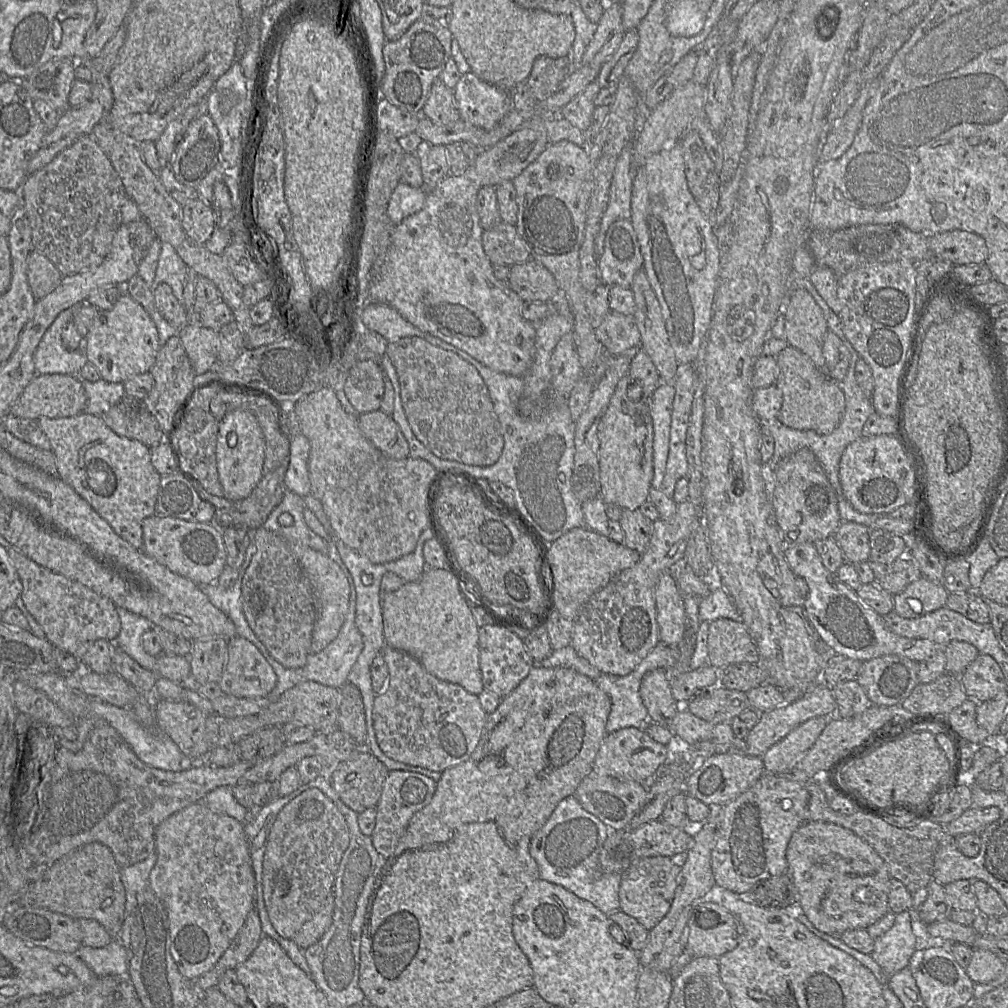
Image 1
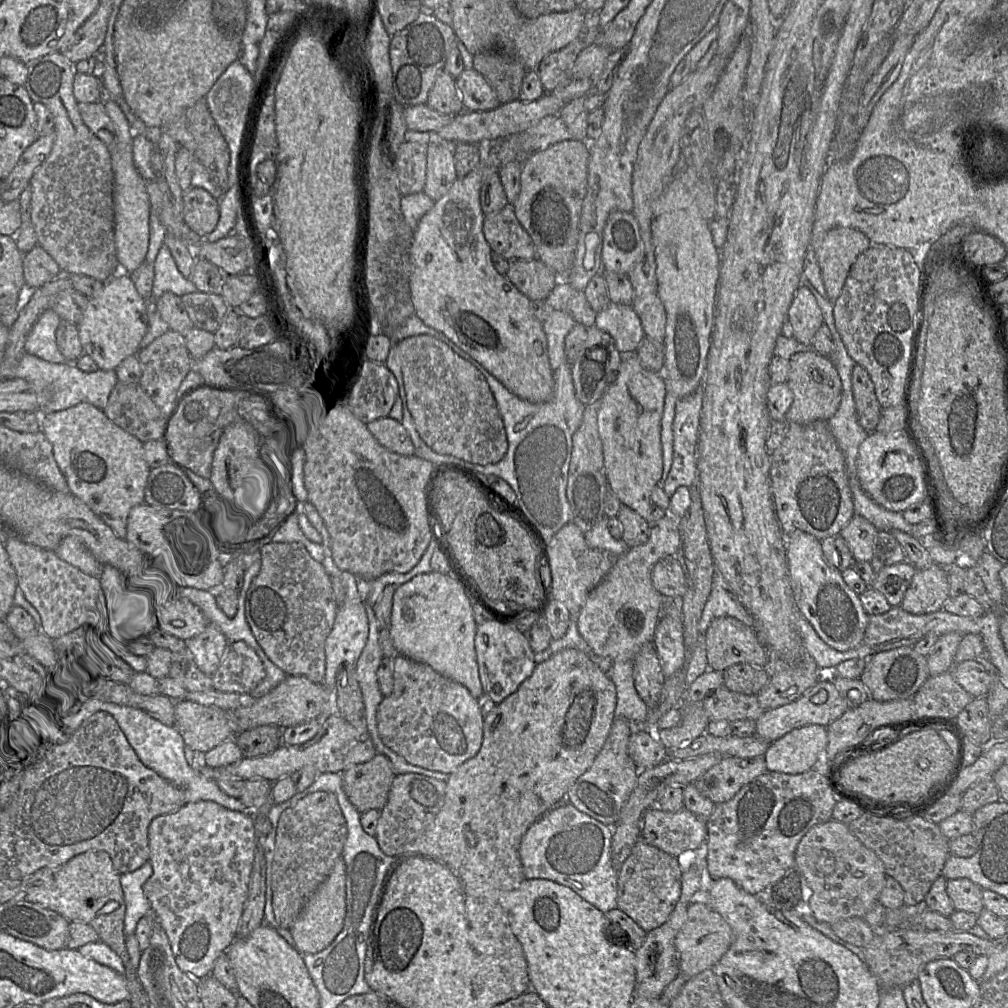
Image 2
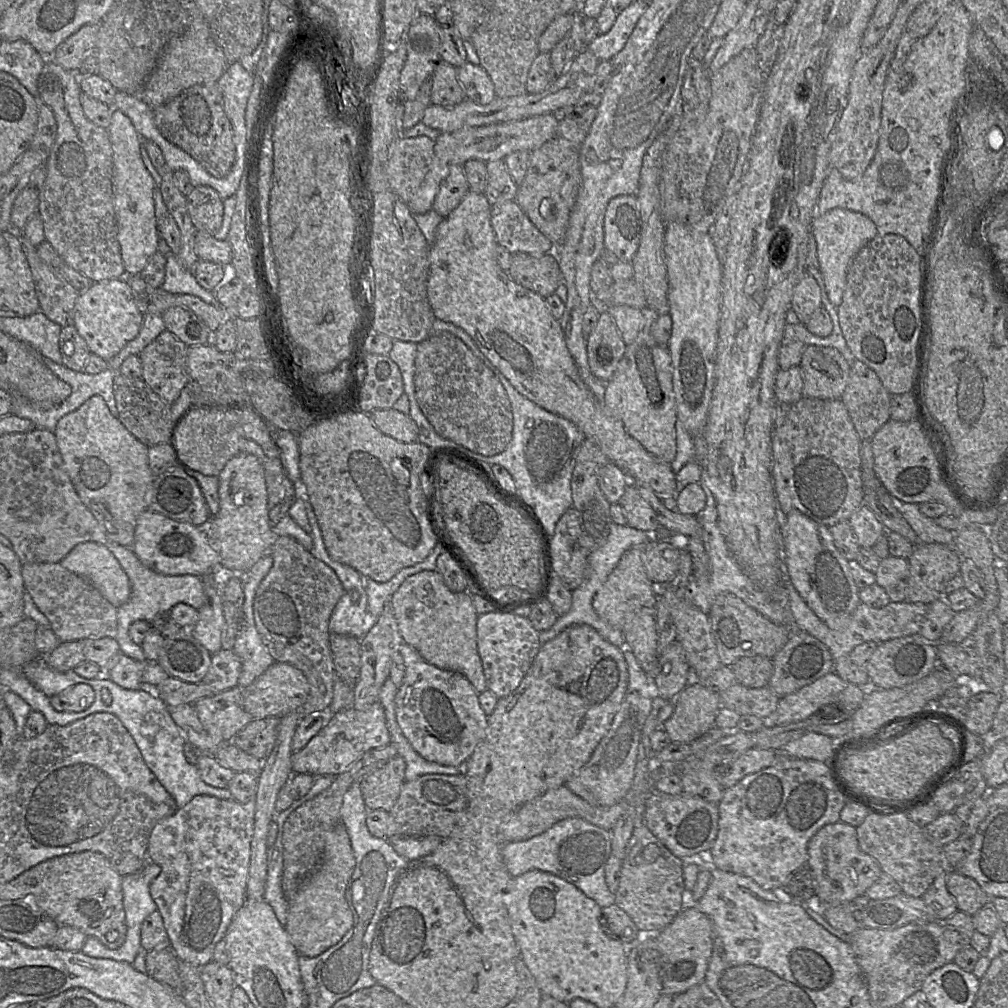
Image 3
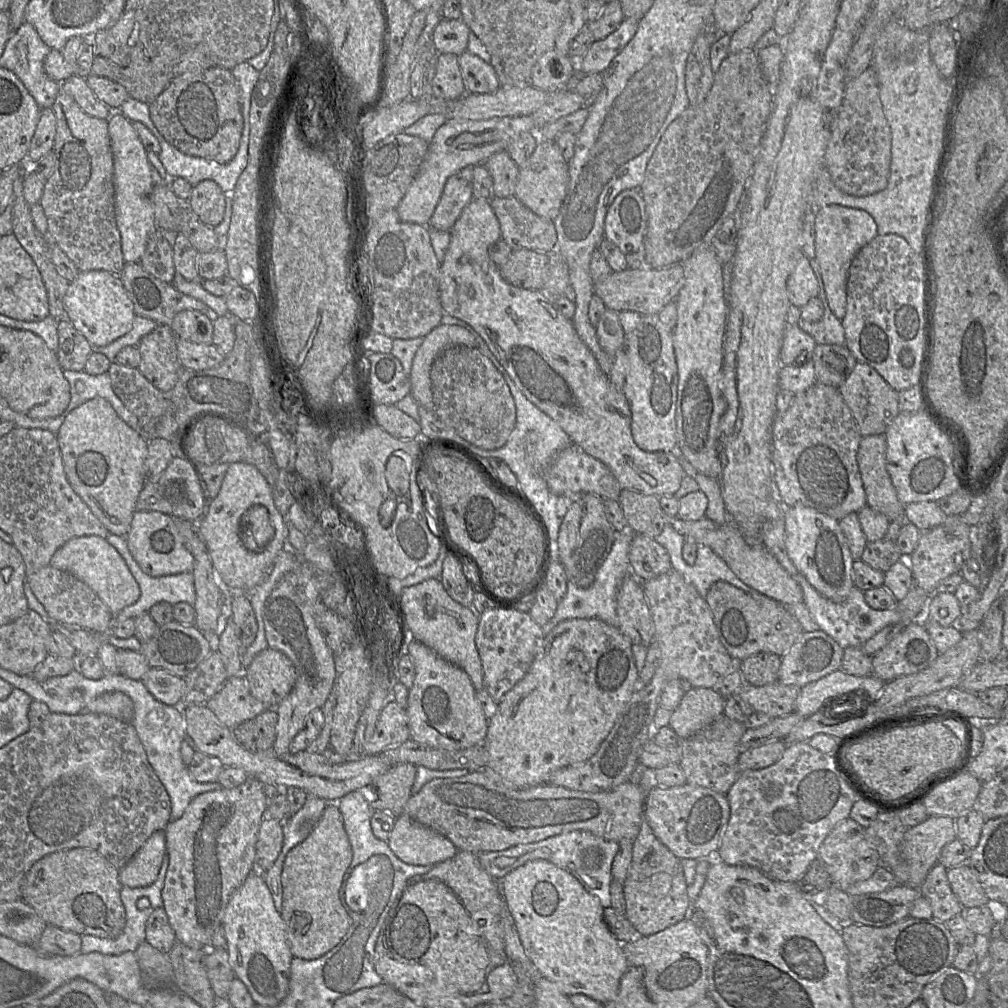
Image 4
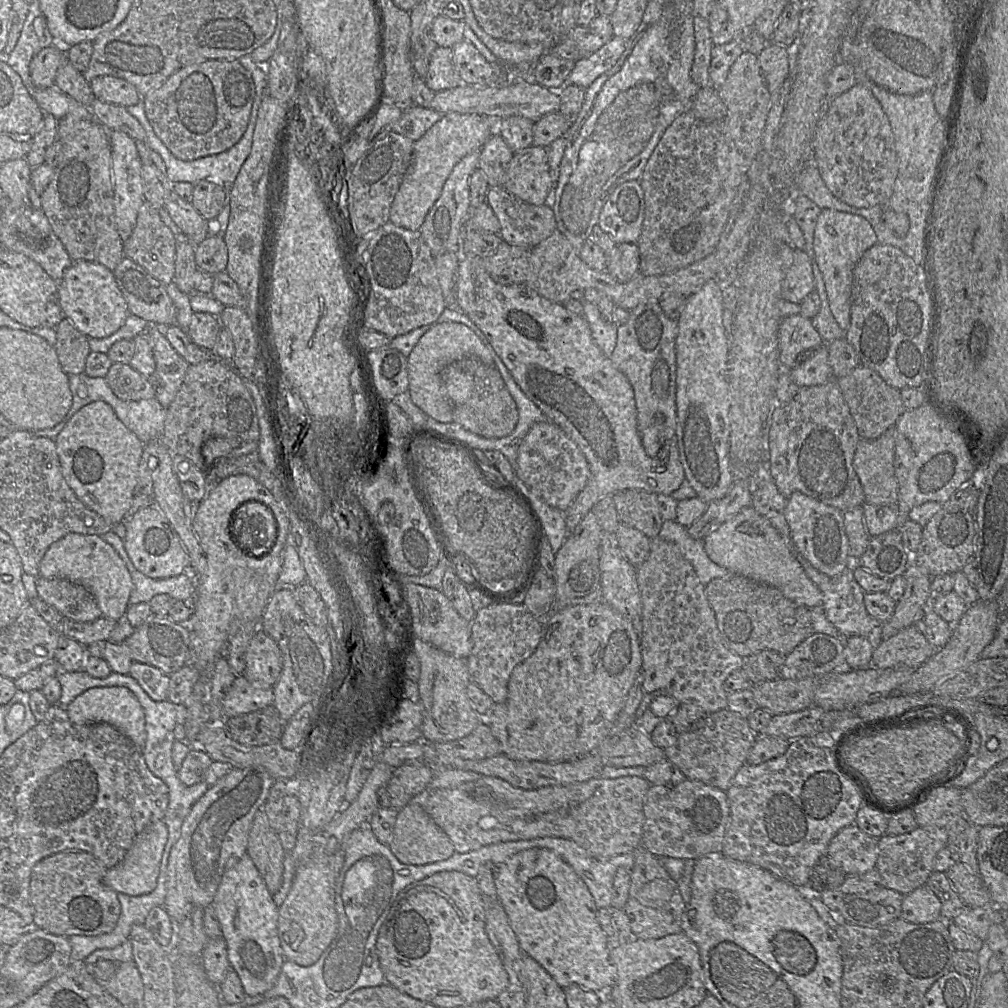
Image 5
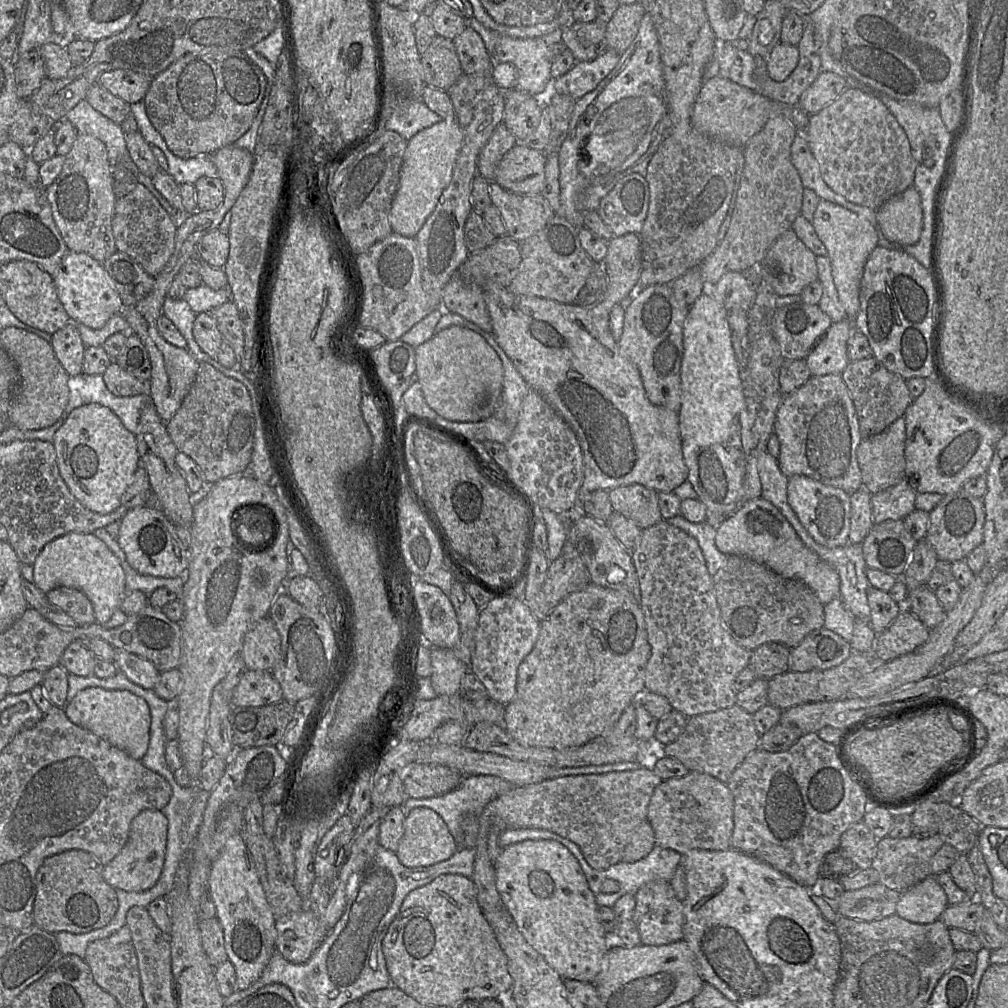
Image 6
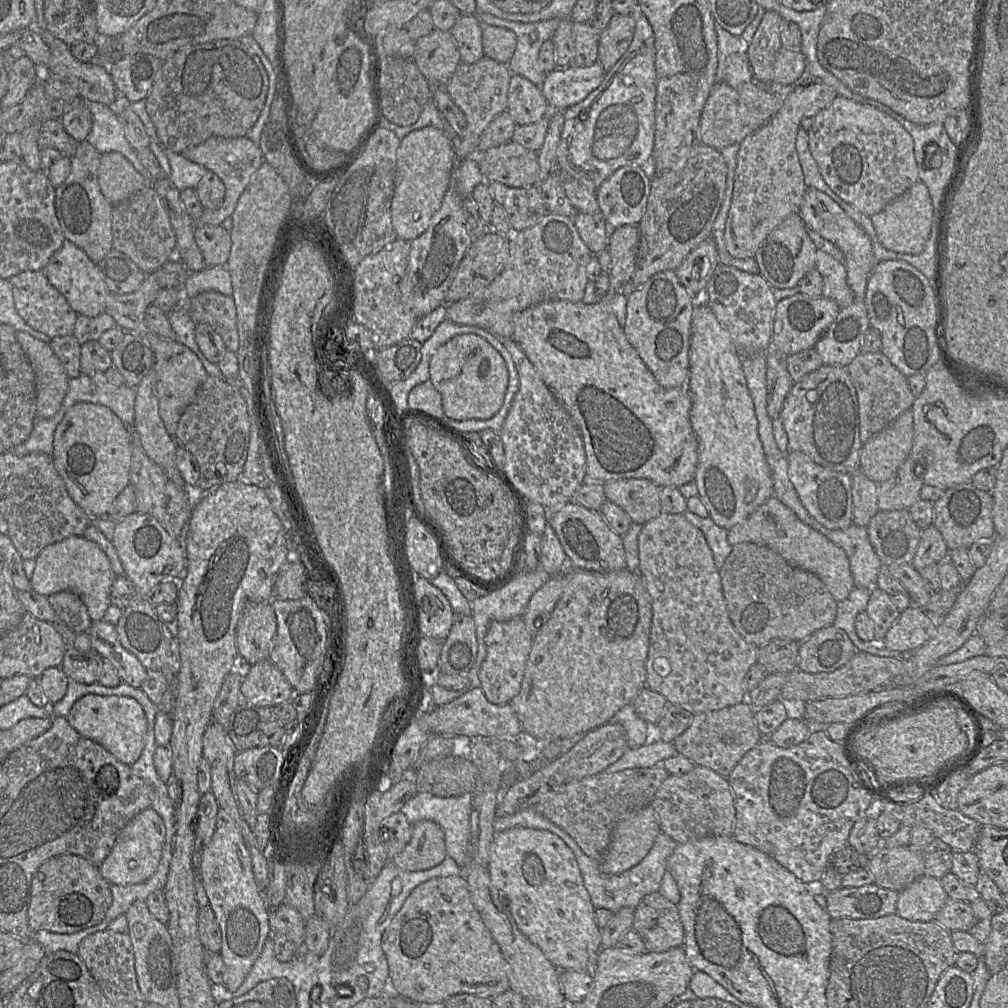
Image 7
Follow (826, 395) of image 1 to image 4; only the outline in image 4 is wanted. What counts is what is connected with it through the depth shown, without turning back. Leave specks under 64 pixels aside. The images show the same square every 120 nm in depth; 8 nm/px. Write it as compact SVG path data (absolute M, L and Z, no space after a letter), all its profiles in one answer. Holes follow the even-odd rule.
M816 344L811 360L814 364L815 383L838 388L850 375L857 360L846 346Z

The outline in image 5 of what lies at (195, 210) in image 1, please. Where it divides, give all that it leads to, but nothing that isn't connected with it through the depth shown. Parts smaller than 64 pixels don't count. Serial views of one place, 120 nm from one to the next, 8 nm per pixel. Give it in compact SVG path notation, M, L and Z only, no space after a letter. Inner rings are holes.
M201 180L194 185L191 204L207 221L217 218L224 207L225 190L223 187Z

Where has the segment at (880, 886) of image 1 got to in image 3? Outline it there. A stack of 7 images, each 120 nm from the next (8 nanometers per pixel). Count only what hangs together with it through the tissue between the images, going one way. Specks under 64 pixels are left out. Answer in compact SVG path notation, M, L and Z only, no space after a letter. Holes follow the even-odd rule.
M838 821L820 828L807 844L807 865L816 879L816 896L822 906L848 903L865 894L882 873L877 860L859 846L856 827Z

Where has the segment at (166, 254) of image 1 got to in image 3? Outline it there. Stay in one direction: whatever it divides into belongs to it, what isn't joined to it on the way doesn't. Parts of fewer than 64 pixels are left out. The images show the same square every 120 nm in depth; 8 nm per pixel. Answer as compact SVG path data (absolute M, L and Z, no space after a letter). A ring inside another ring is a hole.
M170 253L164 256L166 257L165 277L160 286L161 289L173 294L194 295L204 302L224 310L213 292L201 287L192 271L185 269L177 260L175 254Z

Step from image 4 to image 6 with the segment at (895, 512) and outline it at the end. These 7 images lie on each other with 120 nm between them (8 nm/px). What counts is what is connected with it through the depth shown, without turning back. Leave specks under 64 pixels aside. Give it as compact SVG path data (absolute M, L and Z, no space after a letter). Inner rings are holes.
M904 414L892 422L882 432L867 438L862 438L856 457L861 471L863 487L871 494L875 494L900 482L905 475L905 418Z

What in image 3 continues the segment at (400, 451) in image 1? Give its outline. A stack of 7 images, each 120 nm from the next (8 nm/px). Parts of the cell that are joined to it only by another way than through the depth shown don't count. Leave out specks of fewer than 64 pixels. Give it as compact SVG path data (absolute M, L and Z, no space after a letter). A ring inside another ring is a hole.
M394 408L378 409L368 415L383 434L403 443L418 442L417 425L409 415Z

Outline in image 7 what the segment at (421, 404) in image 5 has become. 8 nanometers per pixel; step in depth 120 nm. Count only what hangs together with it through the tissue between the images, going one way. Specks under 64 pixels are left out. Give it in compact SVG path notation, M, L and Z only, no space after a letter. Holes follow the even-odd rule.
M460 334L441 345L431 357L429 374L429 380L441 394L445 415L457 421L492 418L500 410L508 386L503 358L476 334Z

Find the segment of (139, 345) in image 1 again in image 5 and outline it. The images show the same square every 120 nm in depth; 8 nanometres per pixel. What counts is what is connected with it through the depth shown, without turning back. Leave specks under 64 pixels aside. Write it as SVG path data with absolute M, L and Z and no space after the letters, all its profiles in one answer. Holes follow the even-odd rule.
M90 261L72 262L58 282L58 298L64 318L88 338L106 338L125 323L129 310L113 272Z

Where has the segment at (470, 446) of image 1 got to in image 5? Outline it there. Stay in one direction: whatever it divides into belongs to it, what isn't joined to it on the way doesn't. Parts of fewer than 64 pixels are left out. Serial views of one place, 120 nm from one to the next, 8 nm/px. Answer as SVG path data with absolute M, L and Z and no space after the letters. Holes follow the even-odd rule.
M465 356L445 367L441 378L453 402L453 422L484 438L503 438L518 422L516 404L495 365L487 365L476 356Z

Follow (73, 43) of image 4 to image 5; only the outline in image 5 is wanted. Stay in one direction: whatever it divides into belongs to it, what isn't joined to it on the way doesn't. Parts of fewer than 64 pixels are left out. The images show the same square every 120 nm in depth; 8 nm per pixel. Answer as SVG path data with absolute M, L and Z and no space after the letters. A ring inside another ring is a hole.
M54 46L39 51L29 65L33 84L38 88L55 86L57 72L68 60L66 52L62 52Z

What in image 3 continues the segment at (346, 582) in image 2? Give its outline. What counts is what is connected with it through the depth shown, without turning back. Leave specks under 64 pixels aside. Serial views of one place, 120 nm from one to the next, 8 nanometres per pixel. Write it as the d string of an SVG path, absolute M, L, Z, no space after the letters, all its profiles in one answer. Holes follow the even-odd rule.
M343 589L343 595L335 605L328 624L330 634L344 634L362 639L368 631L373 627L373 617L367 612L367 594L358 595L356 592L352 594L345 594Z

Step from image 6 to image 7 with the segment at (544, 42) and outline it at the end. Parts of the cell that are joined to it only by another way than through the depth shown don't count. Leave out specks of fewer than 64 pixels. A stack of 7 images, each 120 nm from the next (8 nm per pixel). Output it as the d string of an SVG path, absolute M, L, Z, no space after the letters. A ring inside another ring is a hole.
M477 12L481 24L502 27L516 35L515 52L507 66L512 74L517 74L541 87L547 73L538 63L540 48L544 42L551 40L560 19L550 19L535 23L507 21L491 14Z

